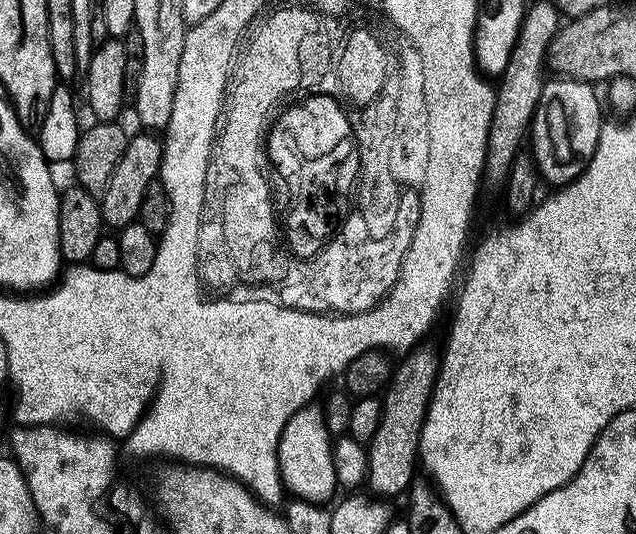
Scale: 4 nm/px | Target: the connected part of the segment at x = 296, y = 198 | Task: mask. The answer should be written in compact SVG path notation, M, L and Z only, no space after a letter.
M311 95L300 100L297 105L284 108L278 114L277 120L270 127L269 136L265 141L265 153L275 153L275 161L279 161L279 169L287 173L287 181L291 181L291 193L293 194L293 207L287 212L285 218L288 221L288 235L290 242L299 249L299 253L310 256L316 249L324 246L327 237L330 236L331 215L323 215L321 211L303 211L303 203L307 205L307 199L319 199L311 197L315 193L311 185L311 176L317 179L317 171L323 167L323 149L303 149L303 141L299 141L299 133L303 133L303 125L307 125L307 109L315 109L315 105L332 105L336 98L331 95Z

